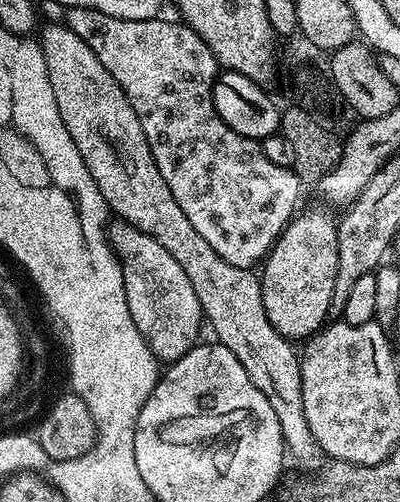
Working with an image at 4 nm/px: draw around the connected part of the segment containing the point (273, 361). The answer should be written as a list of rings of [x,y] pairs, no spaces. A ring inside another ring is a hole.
[[[46,23],[41,29],[44,67],[48,69],[48,83],[52,83],[52,96],[60,110],[60,119],[64,119],[68,135],[72,135],[72,143],[76,143],[84,167],[88,167],[92,179],[96,179],[96,187],[100,187],[100,195],[104,195],[107,210],[117,220],[132,223],[132,227],[144,231],[144,235],[152,235],[152,239],[156,239],[156,243],[165,247],[172,259],[180,263],[184,275],[188,275],[196,290],[196,299],[200,299],[205,324],[209,328],[211,325],[218,336],[215,337],[217,344],[228,347],[228,351],[240,359],[252,383],[256,383],[272,403],[272,411],[276,411],[276,419],[280,419],[280,431],[289,456],[317,454],[319,447],[304,415],[302,362],[299,354],[294,354],[295,346],[268,323],[259,274],[224,263],[224,259],[208,247],[208,242],[196,235],[196,227],[188,223],[188,215],[184,215],[176,199],[172,199],[164,175],[160,175],[156,159],[152,159],[152,147],[148,147],[142,118],[132,103],[128,103],[128,95],[120,83],[108,75],[108,67],[96,59],[96,51],[92,51],[92,47],[88,47],[88,43],[84,43],[84,39],[65,23]]]

